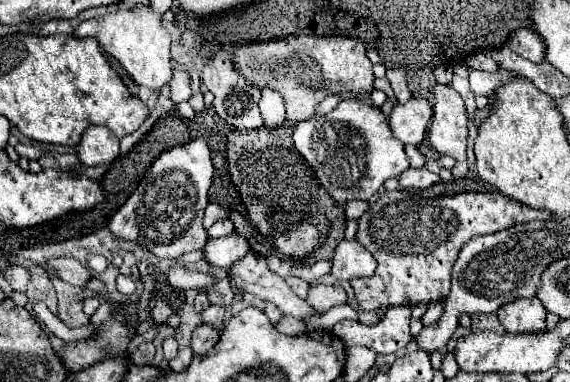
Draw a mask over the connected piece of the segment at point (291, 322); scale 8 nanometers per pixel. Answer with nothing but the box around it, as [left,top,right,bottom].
[276,317,306,335]

